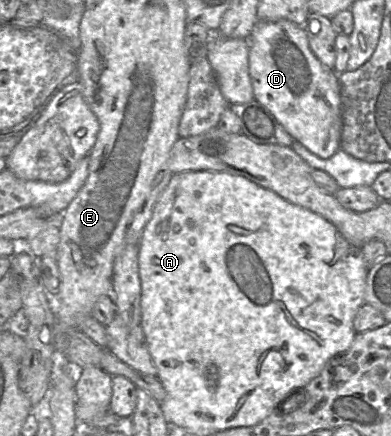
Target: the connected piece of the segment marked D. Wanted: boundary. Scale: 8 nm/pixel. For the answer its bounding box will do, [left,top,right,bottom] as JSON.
[248,20,342,159]

